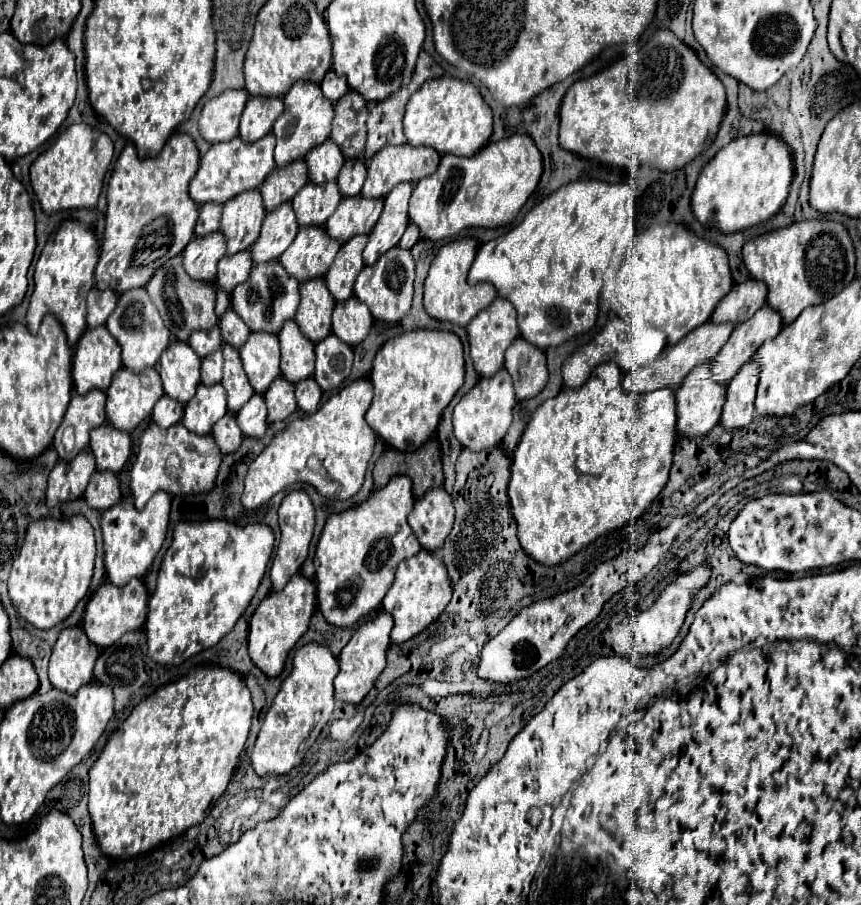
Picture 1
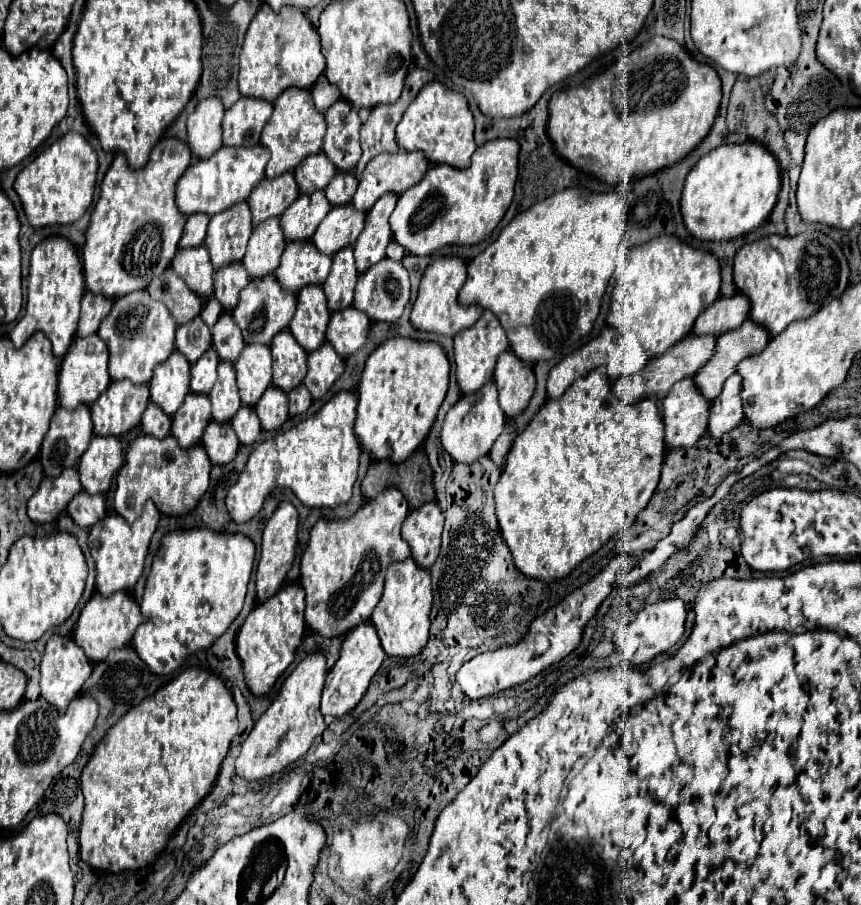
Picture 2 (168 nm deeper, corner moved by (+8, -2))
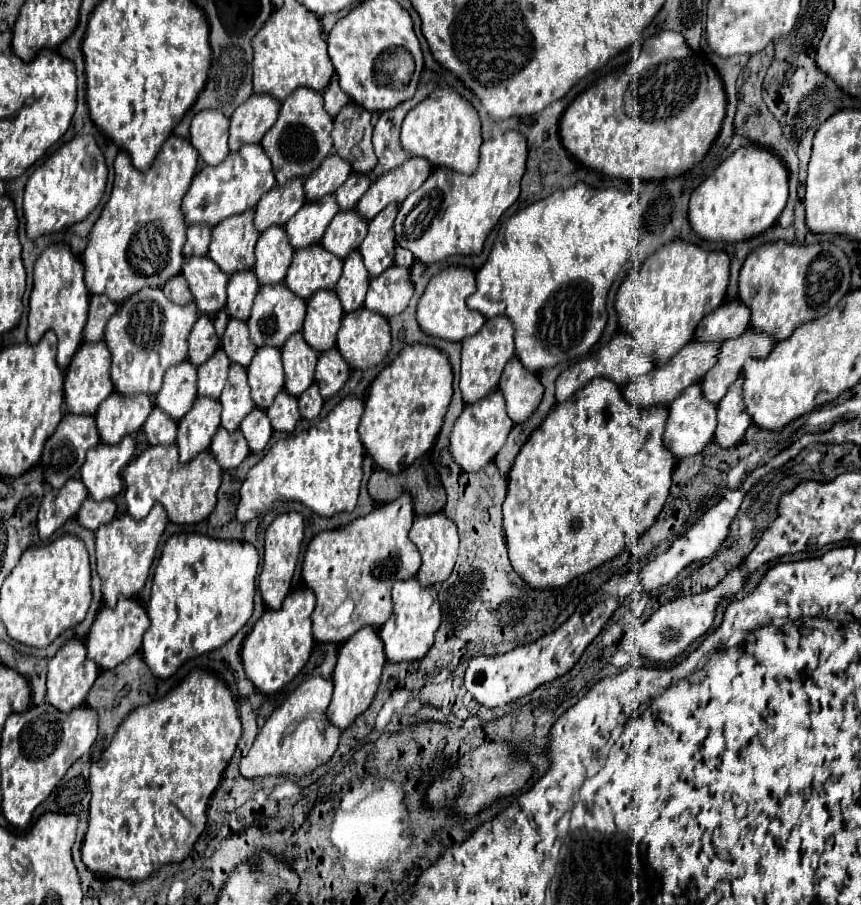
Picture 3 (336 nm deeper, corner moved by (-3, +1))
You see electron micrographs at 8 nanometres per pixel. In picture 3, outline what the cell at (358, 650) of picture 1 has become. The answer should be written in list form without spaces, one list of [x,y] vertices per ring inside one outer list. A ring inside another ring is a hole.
[[[364,627],[360,629],[356,635],[352,635],[338,651],[338,661],[334,667],[334,675],[332,675],[332,683],[334,683],[334,695],[332,701],[326,709],[326,719],[338,727],[338,729],[346,729],[354,723],[354,719],[364,713],[368,709],[368,705],[372,703],[376,689],[380,685],[380,675],[382,675],[382,667],[386,663],[386,655],[384,655],[384,643],[380,643],[378,631],[374,627]]]

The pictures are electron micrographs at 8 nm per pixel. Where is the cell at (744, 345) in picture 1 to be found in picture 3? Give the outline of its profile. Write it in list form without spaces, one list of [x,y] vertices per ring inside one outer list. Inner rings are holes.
[[[754,329],[744,331],[736,339],[724,341],[718,353],[716,367],[712,367],[712,371],[708,371],[708,375],[704,375],[700,383],[704,397],[716,405],[740,375],[744,361],[752,357],[760,357],[760,359],[768,357],[774,343],[776,341],[770,335],[764,335]]]

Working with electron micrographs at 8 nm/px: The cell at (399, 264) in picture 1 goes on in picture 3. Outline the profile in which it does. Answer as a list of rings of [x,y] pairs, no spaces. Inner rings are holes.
[[[398,265],[388,267],[382,275],[370,281],[370,289],[366,295],[366,309],[376,311],[380,315],[394,317],[400,315],[412,297],[410,271]]]

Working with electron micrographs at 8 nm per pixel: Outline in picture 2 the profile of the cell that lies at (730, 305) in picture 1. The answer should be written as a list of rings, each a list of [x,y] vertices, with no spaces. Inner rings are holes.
[[[737,292],[733,296],[721,296],[713,306],[709,306],[705,312],[699,314],[693,334],[713,334],[719,336],[727,330],[733,330],[741,326],[743,320],[747,320],[751,310],[751,302],[745,294]]]

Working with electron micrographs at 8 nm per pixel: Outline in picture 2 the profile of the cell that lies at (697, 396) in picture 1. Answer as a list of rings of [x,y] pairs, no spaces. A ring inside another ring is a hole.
[[[685,378],[663,400],[665,442],[671,448],[691,448],[707,430],[709,400],[699,392],[693,378]]]

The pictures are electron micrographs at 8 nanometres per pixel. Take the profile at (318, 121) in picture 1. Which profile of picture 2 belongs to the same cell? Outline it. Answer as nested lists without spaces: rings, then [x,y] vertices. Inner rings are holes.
[[[289,88],[273,104],[275,104],[273,116],[261,134],[261,144],[271,152],[271,160],[265,170],[267,178],[277,178],[285,172],[293,172],[293,168],[303,158],[307,158],[309,154],[317,154],[321,150],[323,134],[325,134],[325,118],[313,106],[309,90]]]

